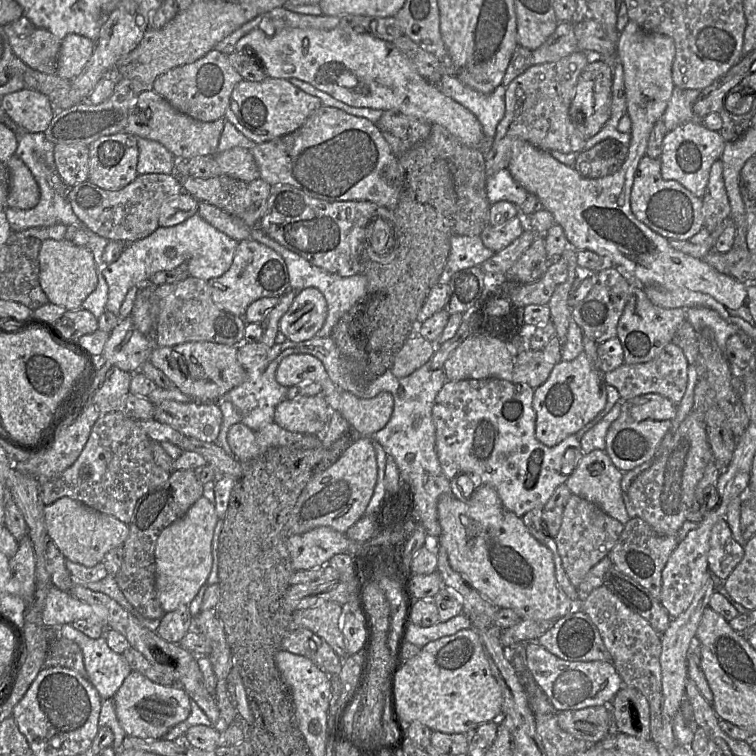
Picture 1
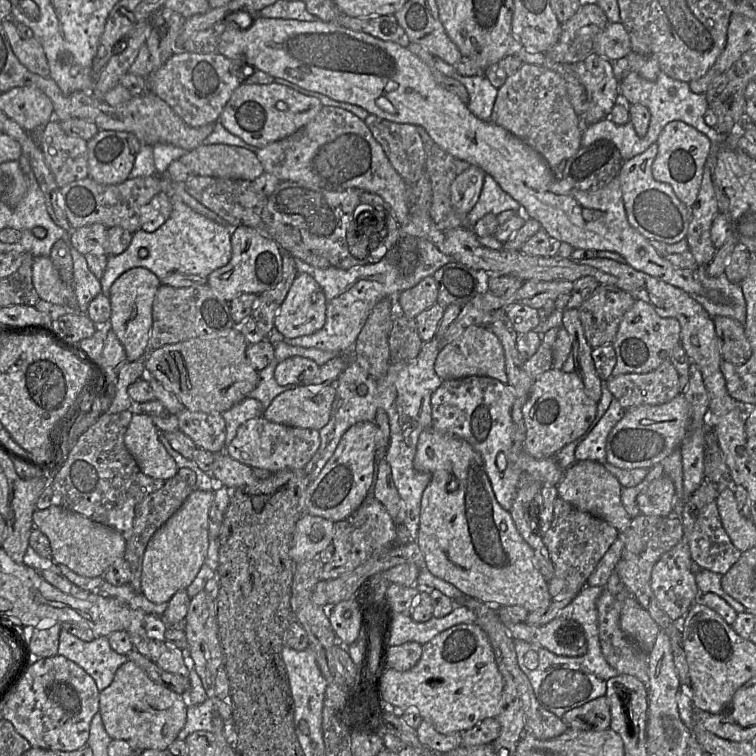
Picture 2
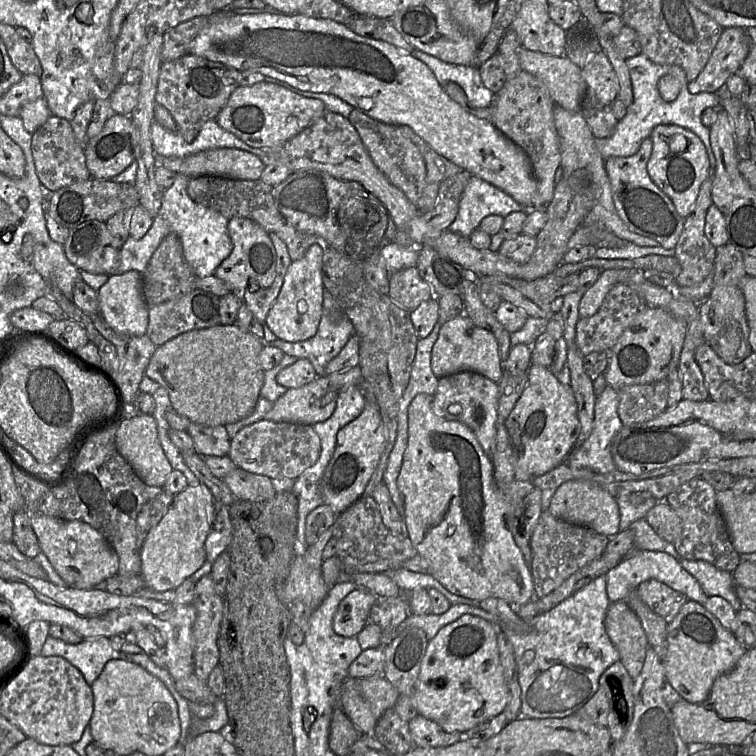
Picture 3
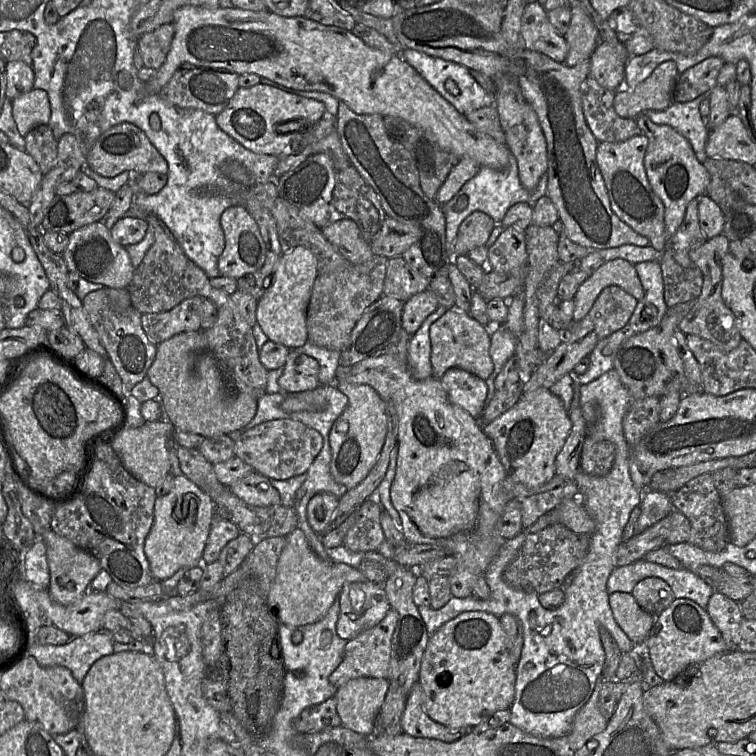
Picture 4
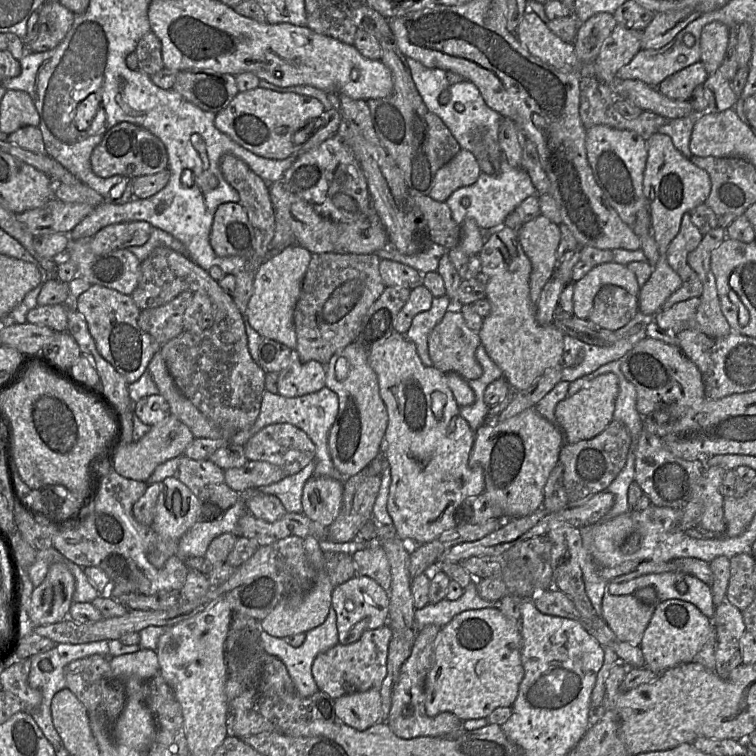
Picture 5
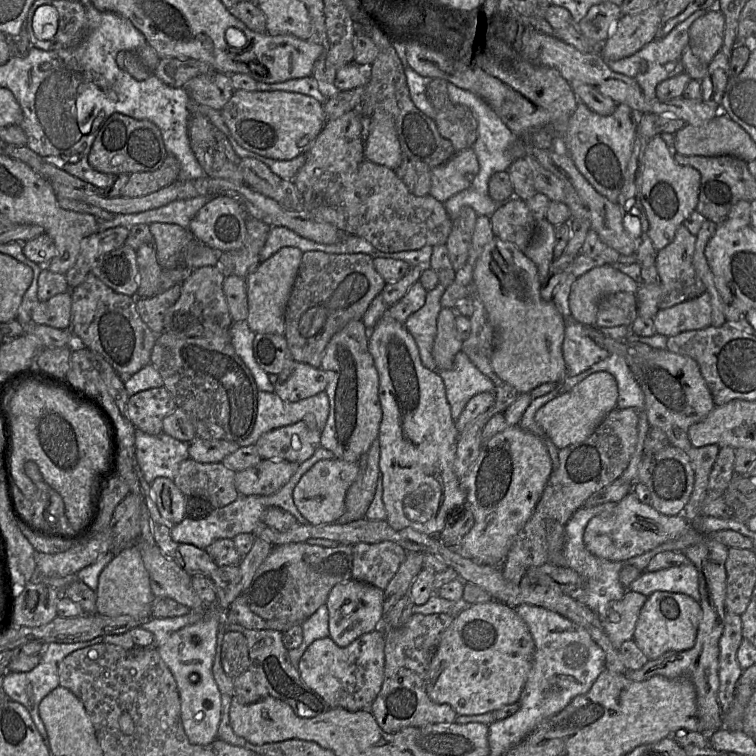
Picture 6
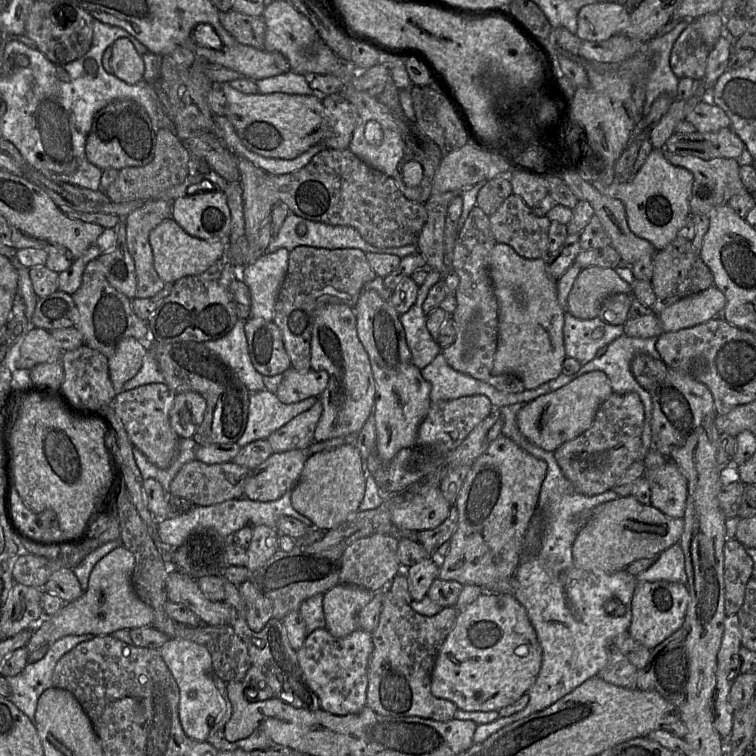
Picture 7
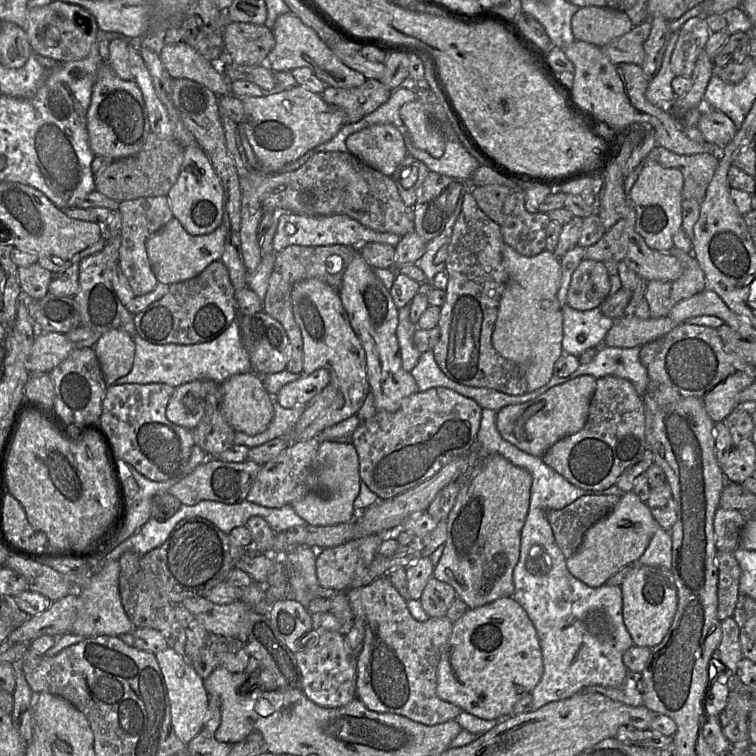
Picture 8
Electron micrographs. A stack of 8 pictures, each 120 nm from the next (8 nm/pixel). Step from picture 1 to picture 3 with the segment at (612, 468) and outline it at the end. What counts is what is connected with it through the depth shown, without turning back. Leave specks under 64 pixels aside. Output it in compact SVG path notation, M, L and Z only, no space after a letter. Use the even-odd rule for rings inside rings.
M569 480L564 482L552 497L548 512L555 518L590 528L609 538L620 532L620 515L615 497L593 481Z

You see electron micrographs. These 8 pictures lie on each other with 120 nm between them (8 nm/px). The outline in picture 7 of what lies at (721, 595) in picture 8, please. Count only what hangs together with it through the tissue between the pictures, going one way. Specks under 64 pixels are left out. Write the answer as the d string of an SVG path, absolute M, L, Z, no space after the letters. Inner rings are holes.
M727 540L724 548L725 614L737 615L753 571L753 560L737 540Z

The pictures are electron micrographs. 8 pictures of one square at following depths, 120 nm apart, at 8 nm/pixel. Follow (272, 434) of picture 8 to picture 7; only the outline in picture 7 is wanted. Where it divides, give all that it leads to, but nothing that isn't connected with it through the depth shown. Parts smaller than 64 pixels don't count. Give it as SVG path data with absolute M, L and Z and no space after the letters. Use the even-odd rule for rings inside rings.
M268 390L250 392L246 429L236 442L241 448L255 440L267 439L297 415L310 409L319 397L309 397L293 404L282 403L276 393Z

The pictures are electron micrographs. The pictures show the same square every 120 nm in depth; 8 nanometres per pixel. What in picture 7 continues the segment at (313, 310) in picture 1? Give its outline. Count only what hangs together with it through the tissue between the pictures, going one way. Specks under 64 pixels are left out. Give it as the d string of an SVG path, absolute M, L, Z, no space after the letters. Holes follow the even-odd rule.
M280 248L239 269L240 278L250 290L251 317L273 321L277 297L287 274L289 253L286 248Z

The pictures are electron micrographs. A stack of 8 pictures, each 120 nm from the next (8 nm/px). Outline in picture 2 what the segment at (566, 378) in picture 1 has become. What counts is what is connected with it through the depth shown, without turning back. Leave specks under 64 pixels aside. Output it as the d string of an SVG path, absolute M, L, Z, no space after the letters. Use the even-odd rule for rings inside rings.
M551 368L534 380L528 399L522 406L526 427L524 449L536 459L554 456L586 432L597 410L598 402L586 394L583 381L575 371L566 373L562 369Z

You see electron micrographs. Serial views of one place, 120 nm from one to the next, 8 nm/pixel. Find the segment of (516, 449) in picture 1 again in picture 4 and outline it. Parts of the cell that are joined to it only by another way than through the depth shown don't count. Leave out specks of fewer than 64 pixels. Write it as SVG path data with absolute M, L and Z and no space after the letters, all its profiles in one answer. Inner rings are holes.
M461 368L448 369L440 379L449 400L479 419L487 405L486 381Z

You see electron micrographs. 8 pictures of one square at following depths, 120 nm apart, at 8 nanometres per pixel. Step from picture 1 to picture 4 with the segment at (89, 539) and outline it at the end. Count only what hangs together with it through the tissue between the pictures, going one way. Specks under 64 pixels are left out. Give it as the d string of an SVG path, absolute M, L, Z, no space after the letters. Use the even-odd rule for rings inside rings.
M51 529L38 537L46 546L50 582L47 591L51 598L62 605L72 605L90 590L90 583L102 569L98 560L90 553L78 548L68 539Z

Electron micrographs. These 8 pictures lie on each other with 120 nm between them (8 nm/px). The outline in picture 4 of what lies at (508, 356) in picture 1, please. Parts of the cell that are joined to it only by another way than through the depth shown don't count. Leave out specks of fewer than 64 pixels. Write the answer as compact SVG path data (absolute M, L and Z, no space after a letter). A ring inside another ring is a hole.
M457 307L450 308L430 327L432 376L441 379L450 368L461 368L479 378L486 380L494 370L489 350L491 331L481 325L470 314Z

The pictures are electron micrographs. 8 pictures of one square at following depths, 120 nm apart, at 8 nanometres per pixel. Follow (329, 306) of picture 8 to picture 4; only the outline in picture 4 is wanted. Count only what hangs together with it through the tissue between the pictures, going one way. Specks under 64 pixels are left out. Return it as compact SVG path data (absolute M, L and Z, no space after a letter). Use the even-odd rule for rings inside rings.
M337 376L334 384L348 397L348 405L330 430L330 473L337 483L350 490L364 480L376 464L388 432L388 419L385 401L370 385L339 383Z

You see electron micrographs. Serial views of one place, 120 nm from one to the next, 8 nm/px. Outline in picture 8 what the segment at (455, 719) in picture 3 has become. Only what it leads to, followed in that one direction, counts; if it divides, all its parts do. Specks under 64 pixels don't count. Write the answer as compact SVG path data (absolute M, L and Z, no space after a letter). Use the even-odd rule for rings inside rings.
M501 598L466 613L453 624L450 639L437 671L437 696L462 711L485 720L502 720L513 714L515 704L531 694L544 673L537 631L526 611L513 599Z

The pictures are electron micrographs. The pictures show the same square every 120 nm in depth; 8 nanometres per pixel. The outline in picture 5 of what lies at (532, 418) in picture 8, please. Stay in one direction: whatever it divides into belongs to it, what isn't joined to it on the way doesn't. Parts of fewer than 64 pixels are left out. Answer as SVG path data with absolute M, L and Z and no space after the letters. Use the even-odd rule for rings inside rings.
M605 373L589 381L576 394L560 401L555 408L555 416L564 434L564 444L592 439L605 430L613 420L618 392L618 377L614 373Z

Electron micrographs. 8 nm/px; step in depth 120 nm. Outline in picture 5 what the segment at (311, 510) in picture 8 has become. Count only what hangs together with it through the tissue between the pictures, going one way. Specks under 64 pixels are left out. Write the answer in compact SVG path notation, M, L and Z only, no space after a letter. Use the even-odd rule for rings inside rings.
M312 476L303 487L302 513L328 528L340 513L343 493L343 481Z

